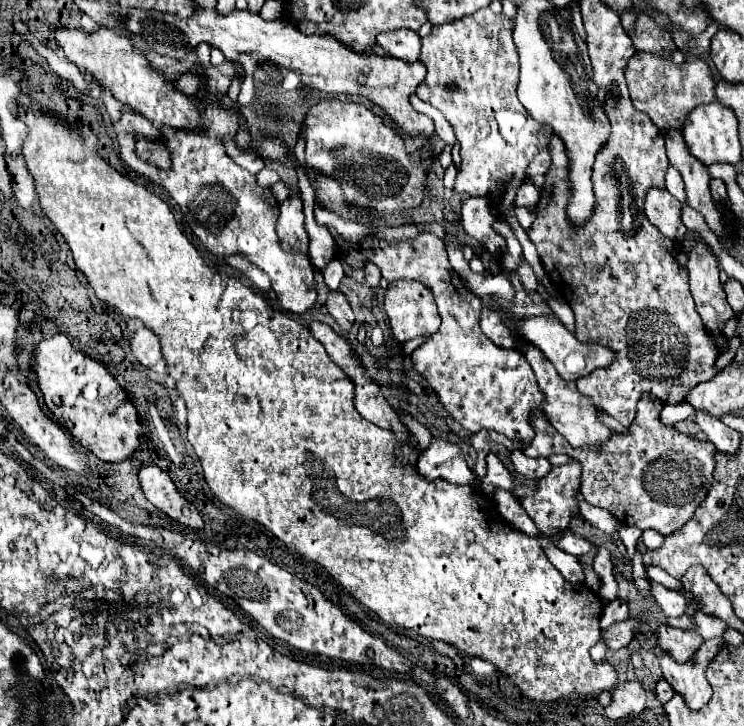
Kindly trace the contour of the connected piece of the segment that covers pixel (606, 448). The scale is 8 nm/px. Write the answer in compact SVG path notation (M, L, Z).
M643 396L637 402L637 416L635 416L633 424L627 428L627 432L613 432L613 436L609 436L607 444L601 444L601 448L569 448L569 444L565 444L565 440L561 440L561 434L555 428L551 428L551 424L545 420L545 414L541 410L531 412L529 422L535 430L535 440L523 448L523 454L529 458L551 456L551 454L571 456L573 460L577 460L581 464L581 470L583 470L581 494L585 496L587 502L609 510L621 524L631 524L641 530L653 528L667 536L667 534L675 532L677 528L681 528L691 518L695 508L703 502L703 498L707 496L711 482L713 482L715 448L709 440L703 442L703 440L691 438L675 428L661 424L659 414L661 414L663 406L665 404L661 404L661 400Z

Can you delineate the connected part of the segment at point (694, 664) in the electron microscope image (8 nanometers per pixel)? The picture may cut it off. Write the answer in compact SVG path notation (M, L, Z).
M721 638L707 640L697 650L697 654L685 664L673 660L669 652L661 652L659 664L663 678L673 686L675 692L685 696L687 706L691 710L701 710L709 702L711 688L709 682L705 680L705 668L709 666L709 660L713 660L713 656L719 652L721 646L723 646Z

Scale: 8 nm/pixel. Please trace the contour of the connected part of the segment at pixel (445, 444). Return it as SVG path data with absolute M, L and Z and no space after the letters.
M435 438L431 442L427 452L419 458L417 470L427 480L435 480L441 476L453 484L473 484L475 482L473 472L465 462L463 450L445 438Z

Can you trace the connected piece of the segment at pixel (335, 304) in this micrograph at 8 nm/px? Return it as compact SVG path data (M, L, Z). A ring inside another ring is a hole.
M329 290L329 296L327 296L327 304L325 306L327 306L329 314L337 320L341 332L349 332L351 326L353 326L355 316L353 316L353 310L351 310L349 300L345 298L345 294L341 294L337 290Z

